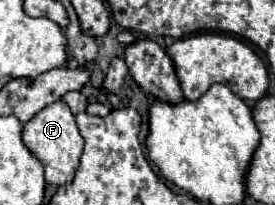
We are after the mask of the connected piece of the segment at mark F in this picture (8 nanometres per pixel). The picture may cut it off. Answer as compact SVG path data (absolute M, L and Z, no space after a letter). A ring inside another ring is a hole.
M56 101L48 107L44 107L34 119L30 119L24 125L22 139L24 139L24 145L42 161L42 165L46 169L48 185L58 187L58 185L66 185L72 179L72 175L78 167L78 161L80 161L80 155L84 151L84 139L78 131L78 125L76 125L76 119L74 119L70 107L64 101Z

